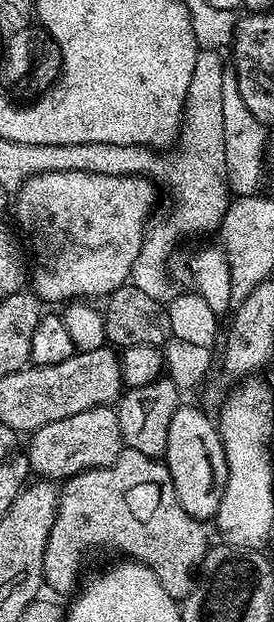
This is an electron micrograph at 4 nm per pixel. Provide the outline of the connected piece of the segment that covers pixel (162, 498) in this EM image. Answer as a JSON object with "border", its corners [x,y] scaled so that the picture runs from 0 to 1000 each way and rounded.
{"border":[[[456,720],[412,749],[307,756],[215,783],[197,849],[168,868],[161,934],[172,947],[259,957],[281,947],[307,889],[383,878],[558,916],[591,945],[628,961],[668,965],[715,941],[745,892],[766,883],[745,850],[748,841],[664,817],[609,748],[580,736]]]}

